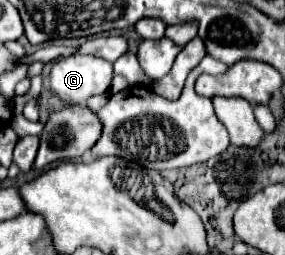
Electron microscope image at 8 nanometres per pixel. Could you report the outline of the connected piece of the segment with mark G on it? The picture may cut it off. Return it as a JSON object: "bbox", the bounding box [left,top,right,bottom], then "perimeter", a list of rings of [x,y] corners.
{"bbox":[52,55,112,105],"perimeter":[[[72,55],[58,59],[52,67],[52,91],[66,105],[82,105],[88,97],[110,89],[112,63],[96,55]]]}

